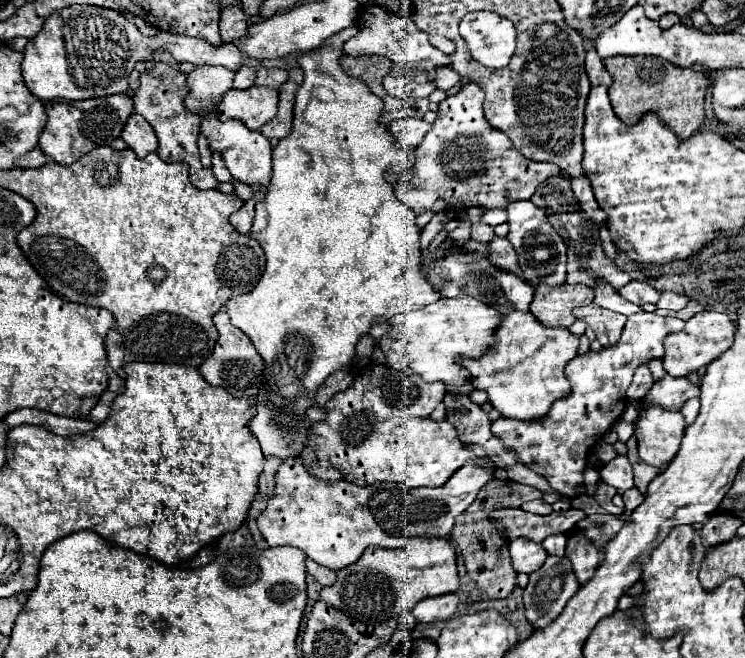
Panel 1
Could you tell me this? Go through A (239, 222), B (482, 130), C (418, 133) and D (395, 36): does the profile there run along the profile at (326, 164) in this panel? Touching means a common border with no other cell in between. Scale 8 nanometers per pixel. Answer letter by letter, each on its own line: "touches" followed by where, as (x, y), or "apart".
A: touches (254, 211)
B: touches (403, 181)
C: touches (397, 141)
D: touches (349, 39)

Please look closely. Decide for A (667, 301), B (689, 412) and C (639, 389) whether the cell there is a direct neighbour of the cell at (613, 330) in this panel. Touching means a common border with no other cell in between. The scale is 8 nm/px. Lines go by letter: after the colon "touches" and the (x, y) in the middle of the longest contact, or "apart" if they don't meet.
A: apart
B: apart
C: apart

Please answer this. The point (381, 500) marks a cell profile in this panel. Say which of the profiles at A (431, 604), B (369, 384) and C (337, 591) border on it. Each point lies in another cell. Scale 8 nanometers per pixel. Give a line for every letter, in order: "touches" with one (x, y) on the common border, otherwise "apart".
A: apart
B: touches (368, 484)
C: touches (361, 555)

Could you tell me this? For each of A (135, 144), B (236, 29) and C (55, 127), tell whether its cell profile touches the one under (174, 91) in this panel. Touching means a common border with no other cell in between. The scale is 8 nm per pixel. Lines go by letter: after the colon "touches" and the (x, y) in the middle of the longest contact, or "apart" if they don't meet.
A: touches (149, 126)
B: apart
C: touches (133, 104)

